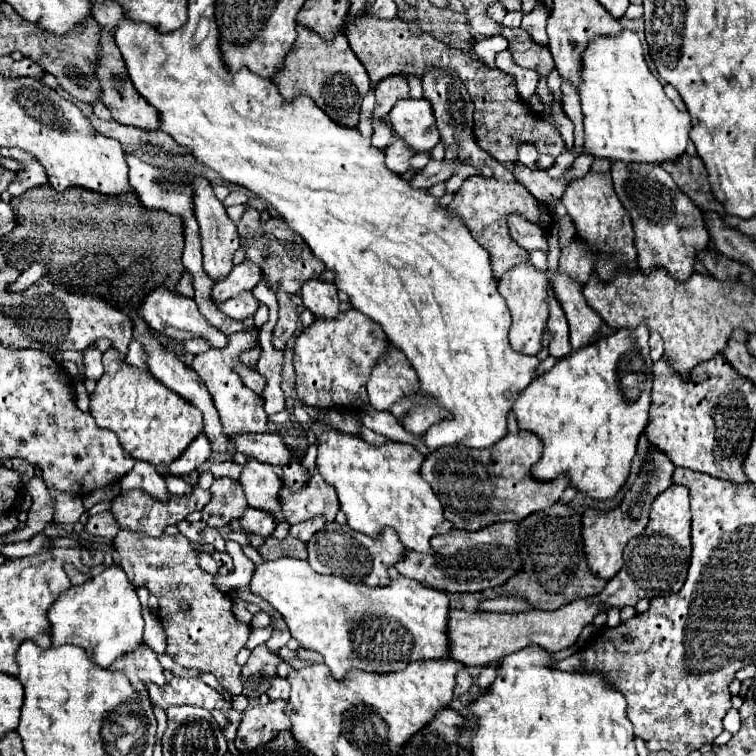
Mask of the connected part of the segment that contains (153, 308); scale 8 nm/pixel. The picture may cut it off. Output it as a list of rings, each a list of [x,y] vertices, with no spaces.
[[[155,288],[155,290],[143,300],[143,304],[141,304],[141,308],[139,308],[139,316],[141,316],[145,322],[149,322],[149,326],[151,326],[155,332],[165,334],[165,336],[169,336],[169,338],[175,338],[175,340],[179,340],[179,342],[185,342],[185,340],[189,340],[189,338],[199,336],[199,338],[207,340],[207,342],[211,344],[211,348],[225,348],[227,338],[229,338],[229,336],[225,336],[221,330],[213,328],[213,326],[201,316],[201,312],[197,310],[195,300],[185,298],[185,296],[179,296],[177,292],[169,292],[167,288]]]

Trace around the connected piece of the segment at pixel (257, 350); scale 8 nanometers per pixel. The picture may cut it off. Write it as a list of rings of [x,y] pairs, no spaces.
[[[257,344],[257,346],[253,346],[251,350],[247,350],[247,352],[243,352],[241,354],[241,362],[245,364],[245,366],[249,366],[249,368],[257,368],[257,360],[259,360],[259,356],[261,356],[261,346]]]

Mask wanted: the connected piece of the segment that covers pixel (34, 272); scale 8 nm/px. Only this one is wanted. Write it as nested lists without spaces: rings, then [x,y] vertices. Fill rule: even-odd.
[[[39,262],[39,264],[33,264],[31,268],[27,268],[19,278],[17,278],[17,282],[11,286],[13,288],[13,292],[25,292],[29,286],[33,286],[41,276],[45,274],[45,264],[43,262]]]

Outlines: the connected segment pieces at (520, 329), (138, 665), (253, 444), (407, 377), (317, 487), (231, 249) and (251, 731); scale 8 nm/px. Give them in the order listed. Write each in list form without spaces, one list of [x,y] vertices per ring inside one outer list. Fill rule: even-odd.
[[[519,264],[503,274],[503,278],[499,280],[499,290],[501,290],[501,296],[505,298],[511,318],[513,318],[513,324],[509,330],[509,344],[513,346],[515,352],[535,356],[541,350],[541,338],[543,338],[547,316],[549,316],[545,272],[535,270],[531,264]]]
[[[141,644],[137,650],[125,654],[117,662],[113,662],[109,670],[113,670],[113,672],[121,670],[131,680],[133,688],[145,698],[149,698],[147,688],[145,688],[147,682],[165,684],[165,674],[163,674],[163,670],[159,666],[157,654],[145,644]]]
[[[233,434],[231,442],[235,444],[235,450],[241,452],[245,458],[253,456],[255,460],[261,460],[265,464],[279,464],[285,466],[295,454],[285,446],[283,436],[279,434]]]
[[[389,346],[389,352],[379,360],[367,380],[367,392],[375,410],[391,410],[403,398],[419,394],[419,380],[405,354]]]
[[[319,472],[311,474],[309,484],[301,492],[291,492],[283,486],[281,506],[289,524],[305,522],[313,516],[325,516],[327,522],[333,522],[339,512],[337,494]]]
[[[195,178],[193,192],[195,192],[195,216],[199,222],[199,236],[201,236],[201,248],[203,248],[203,268],[211,280],[221,282],[233,270],[233,254],[239,248],[237,228],[233,228],[233,222],[225,214],[225,206],[215,198],[213,188],[207,180]]]
[[[275,700],[265,706],[258,703],[243,714],[235,746],[241,752],[251,752],[253,748],[273,740],[283,730],[291,730],[291,720],[285,712],[285,702]]]

